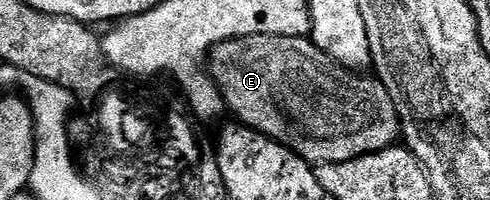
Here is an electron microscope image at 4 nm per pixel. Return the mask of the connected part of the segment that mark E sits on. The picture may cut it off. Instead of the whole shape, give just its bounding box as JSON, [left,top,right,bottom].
[209,35,401,165]

